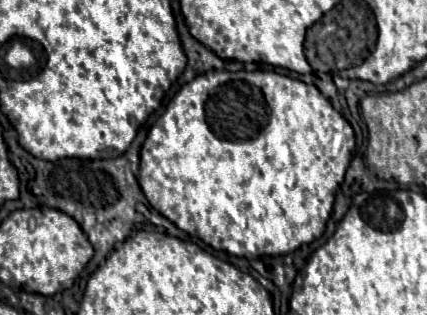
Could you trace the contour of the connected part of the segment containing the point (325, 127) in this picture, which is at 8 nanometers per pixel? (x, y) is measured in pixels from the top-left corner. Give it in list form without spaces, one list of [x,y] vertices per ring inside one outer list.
[[[207,71],[197,75],[191,83],[185,83],[175,97],[169,101],[165,113],[157,119],[149,131],[140,152],[140,169],[137,175],[139,185],[147,201],[181,231],[195,235],[217,251],[227,251],[237,257],[261,257],[261,255],[285,255],[299,249],[305,243],[321,237],[325,223],[331,215],[335,191],[341,175],[345,175],[355,149],[355,135],[351,125],[333,109],[333,105],[319,93],[315,85],[307,85],[299,79],[279,75],[275,71]]]

